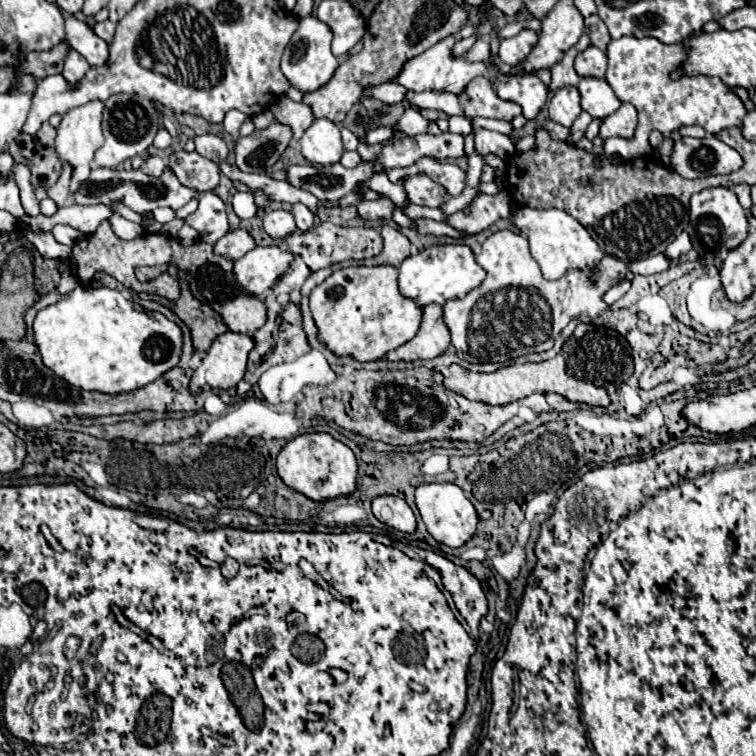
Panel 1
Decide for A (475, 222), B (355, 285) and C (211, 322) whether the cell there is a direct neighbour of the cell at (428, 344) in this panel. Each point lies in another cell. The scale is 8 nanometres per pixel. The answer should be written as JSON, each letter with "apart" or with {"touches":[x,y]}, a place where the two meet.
{"A":"apart","B":{"touches":[409,339]},"C":"apart"}

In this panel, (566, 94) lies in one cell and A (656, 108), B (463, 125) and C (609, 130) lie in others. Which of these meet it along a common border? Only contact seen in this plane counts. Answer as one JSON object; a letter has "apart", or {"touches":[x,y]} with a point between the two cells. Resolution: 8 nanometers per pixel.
{"A":"apart","B":"apart","C":"apart"}

